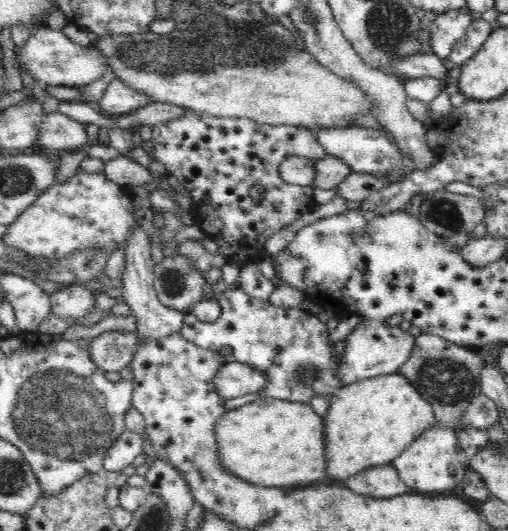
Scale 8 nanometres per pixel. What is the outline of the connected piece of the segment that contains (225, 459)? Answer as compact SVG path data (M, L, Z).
M268 397L224 414L215 427L218 456L230 473L254 485L285 488L284 485L310 483L322 479L322 453L325 453L325 418L314 411L311 402L284 401Z

